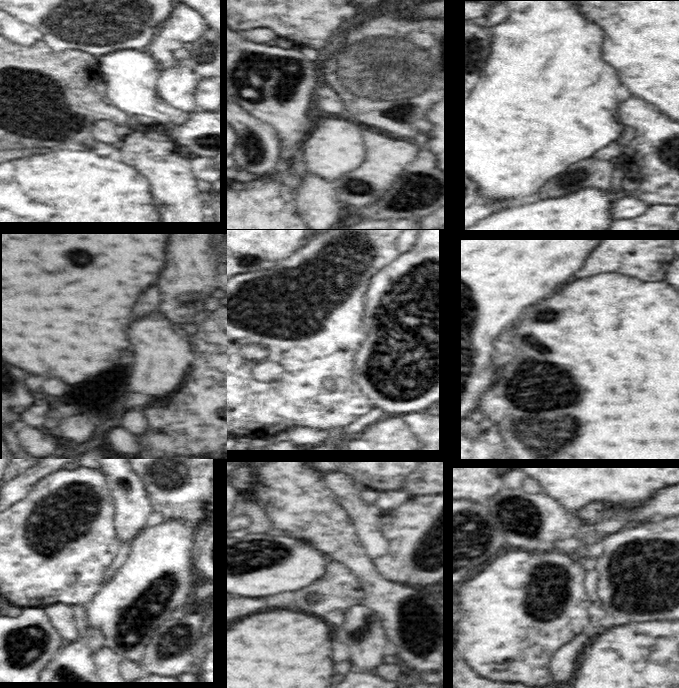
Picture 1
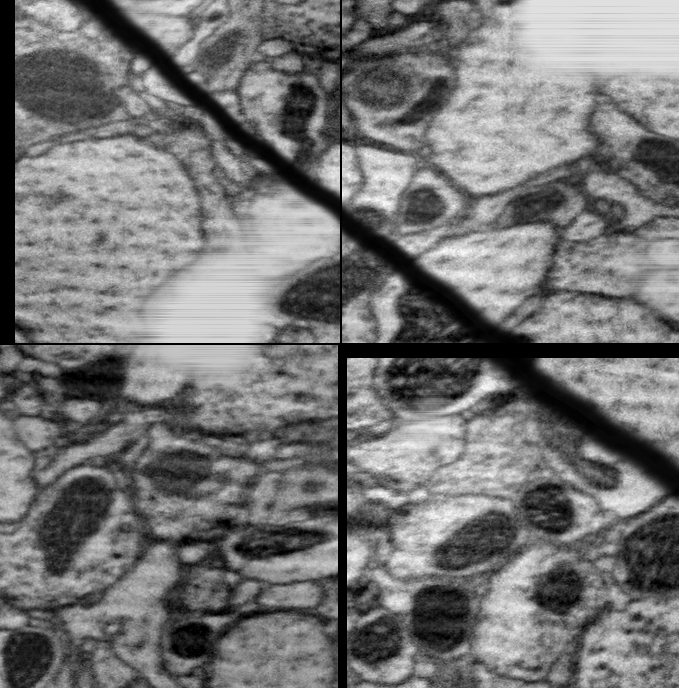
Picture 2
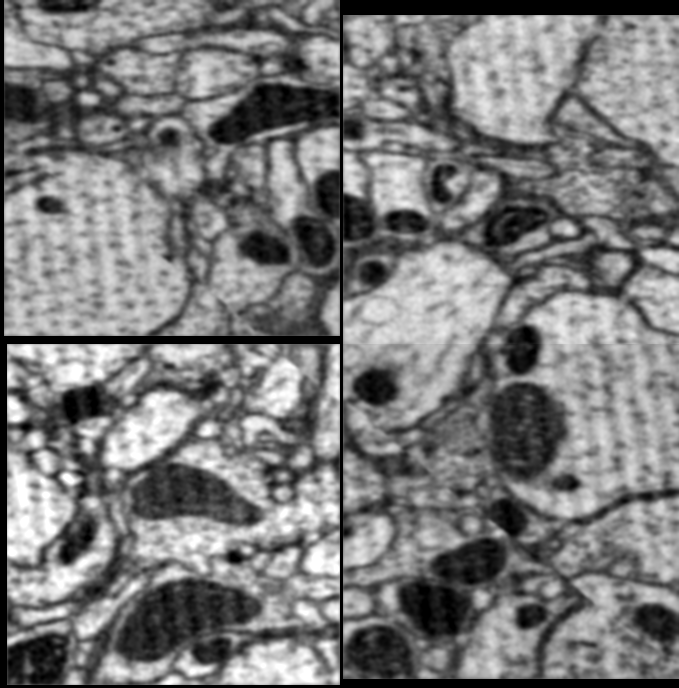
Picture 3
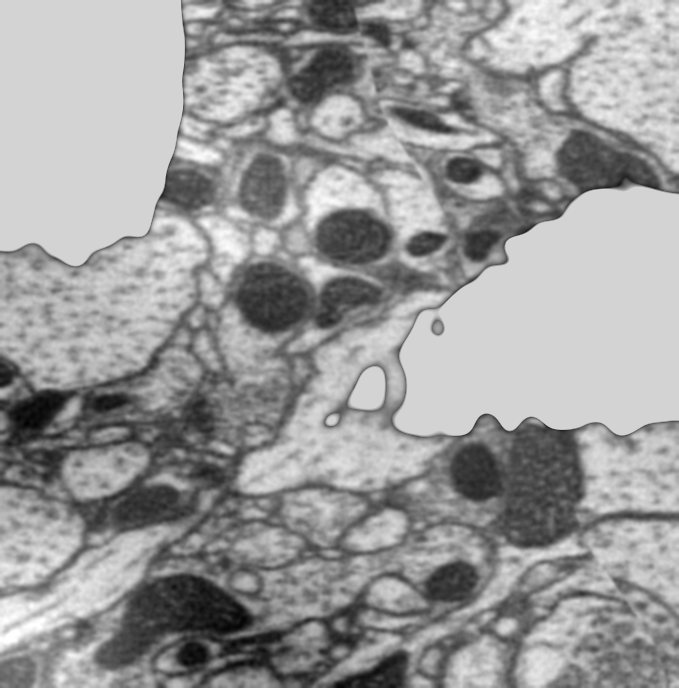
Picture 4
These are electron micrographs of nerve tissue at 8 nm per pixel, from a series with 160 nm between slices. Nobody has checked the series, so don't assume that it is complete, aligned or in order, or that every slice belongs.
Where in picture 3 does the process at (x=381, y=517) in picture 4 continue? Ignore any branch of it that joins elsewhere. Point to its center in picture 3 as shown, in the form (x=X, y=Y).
(x=358, y=541)

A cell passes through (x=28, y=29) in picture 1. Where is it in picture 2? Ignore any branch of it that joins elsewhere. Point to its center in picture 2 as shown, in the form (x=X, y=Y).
(x=47, y=6)

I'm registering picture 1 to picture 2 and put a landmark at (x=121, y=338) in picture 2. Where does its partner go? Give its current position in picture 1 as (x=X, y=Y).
(x=97, y=359)

